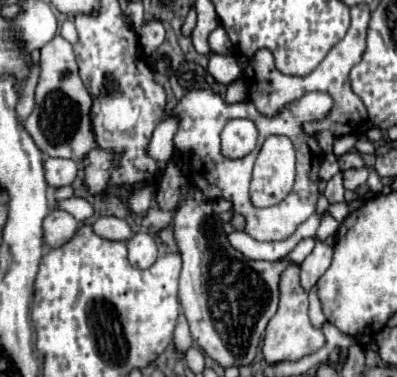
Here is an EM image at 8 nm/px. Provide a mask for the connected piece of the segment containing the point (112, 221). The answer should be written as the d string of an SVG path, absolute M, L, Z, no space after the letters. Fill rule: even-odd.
M102 216L92 224L92 230L96 236L104 238L104 240L118 240L118 242L126 242L134 232L128 226L126 220L114 218L114 216Z

